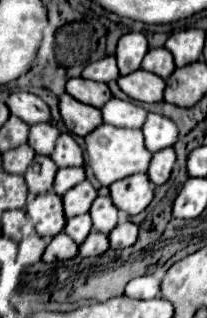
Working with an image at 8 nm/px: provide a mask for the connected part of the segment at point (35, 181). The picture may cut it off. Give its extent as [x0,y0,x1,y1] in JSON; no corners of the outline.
[25,156,57,196]

